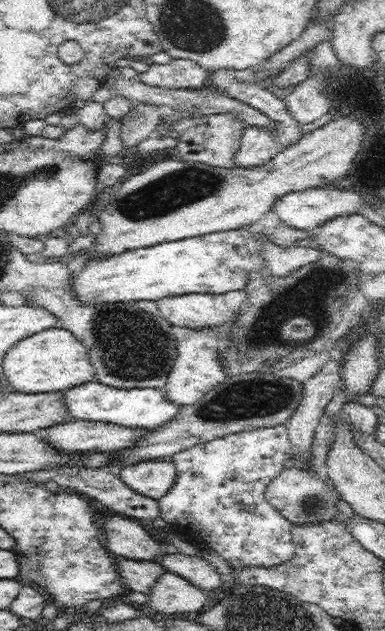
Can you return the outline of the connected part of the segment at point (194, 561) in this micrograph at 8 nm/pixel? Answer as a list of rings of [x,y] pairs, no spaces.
[[[165,554],[160,563],[166,572],[172,572],[200,589],[209,591],[222,585],[222,575],[208,561],[197,555]]]

